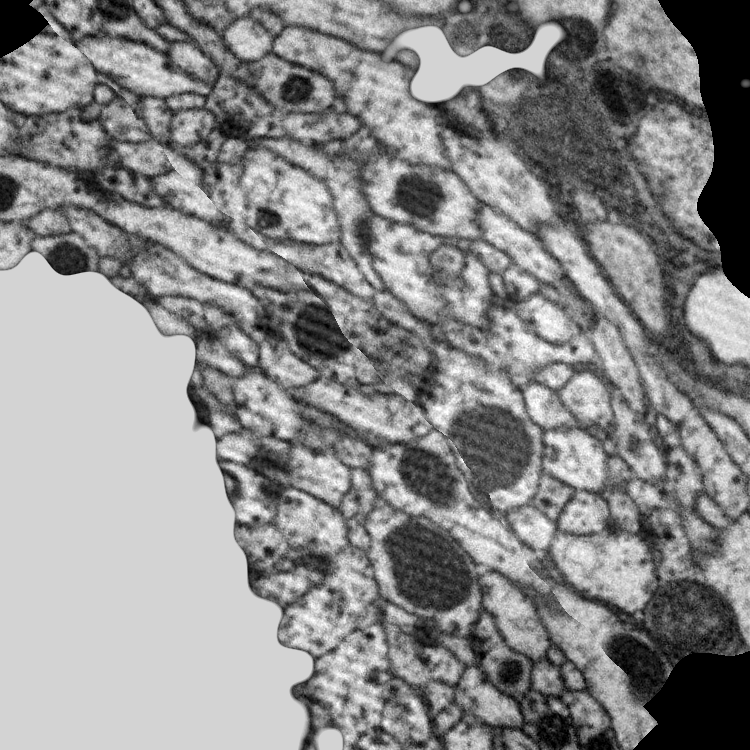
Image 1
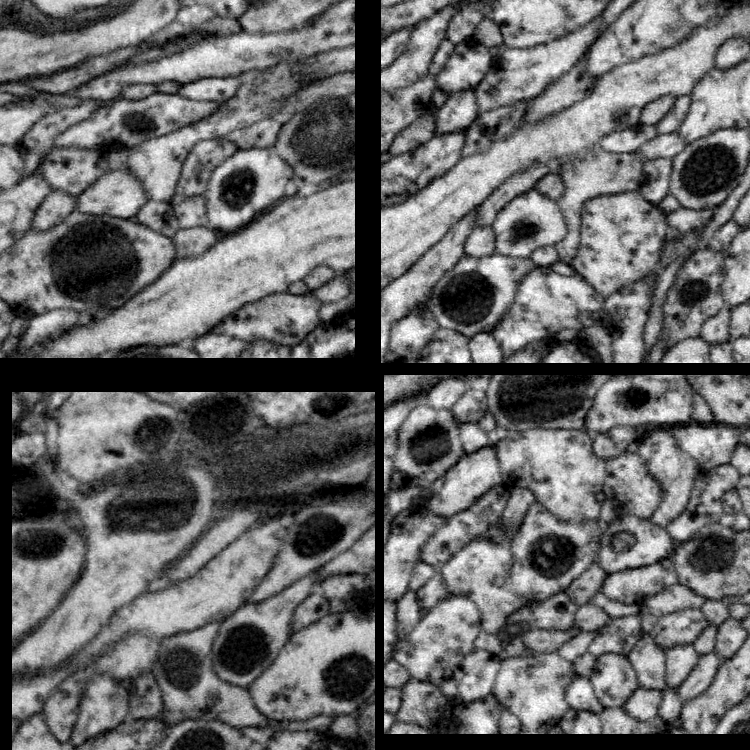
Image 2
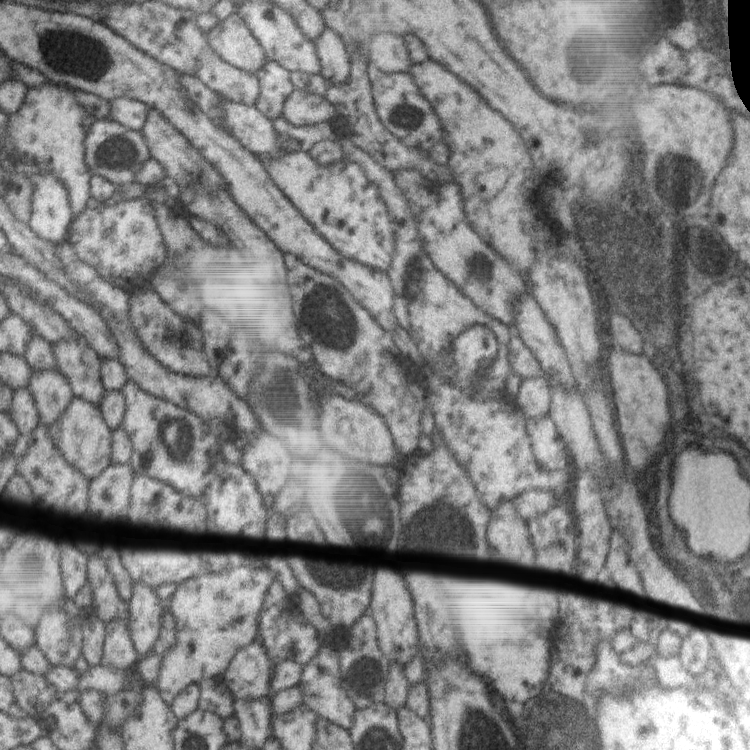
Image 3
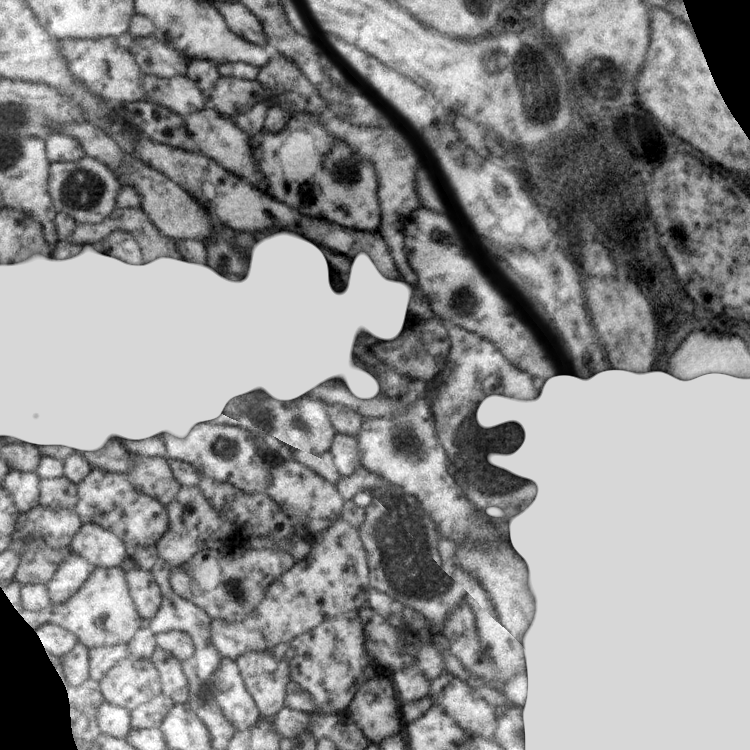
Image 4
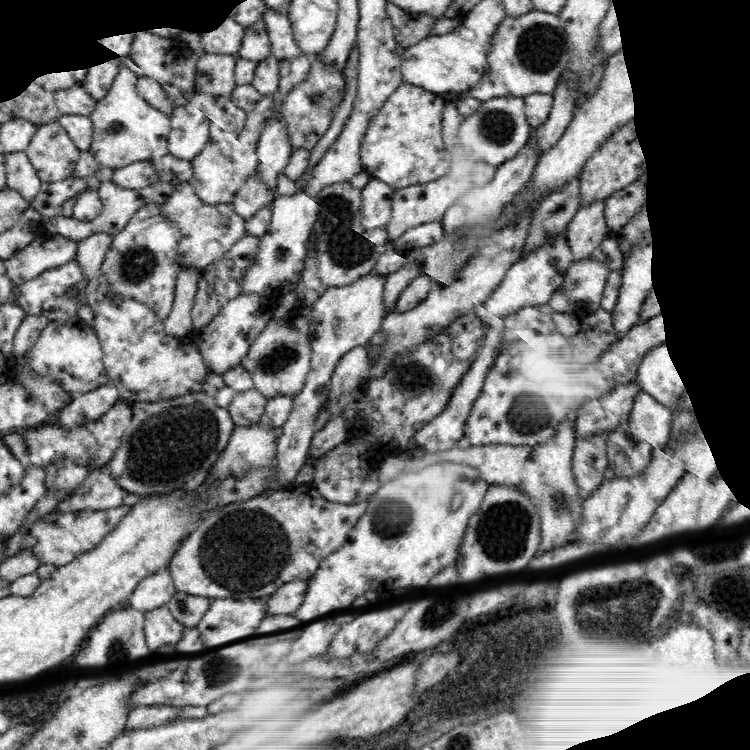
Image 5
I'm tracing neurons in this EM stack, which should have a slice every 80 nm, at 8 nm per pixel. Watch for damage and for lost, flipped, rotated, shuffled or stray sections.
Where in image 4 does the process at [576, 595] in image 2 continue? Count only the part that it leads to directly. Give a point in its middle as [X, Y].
[334, 580]

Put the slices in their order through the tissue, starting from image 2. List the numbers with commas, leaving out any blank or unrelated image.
2, 5, 4, 1, 3

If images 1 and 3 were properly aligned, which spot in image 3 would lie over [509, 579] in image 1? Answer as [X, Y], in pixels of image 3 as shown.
[404, 579]

